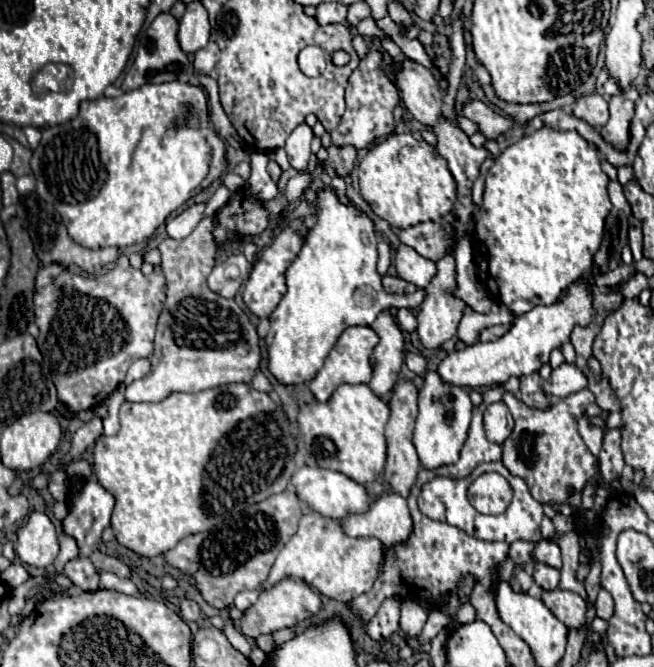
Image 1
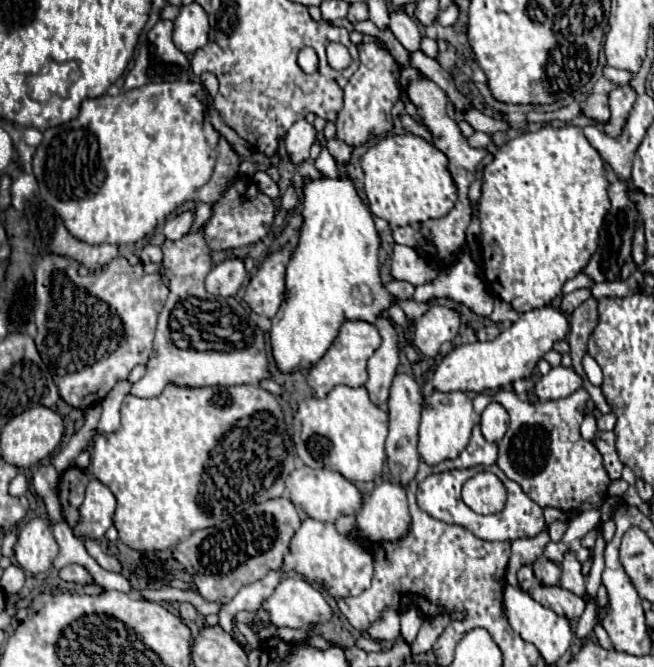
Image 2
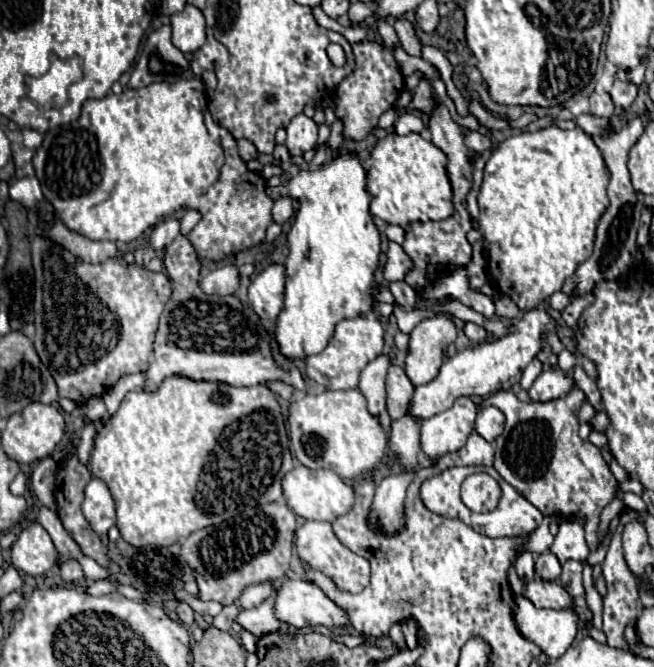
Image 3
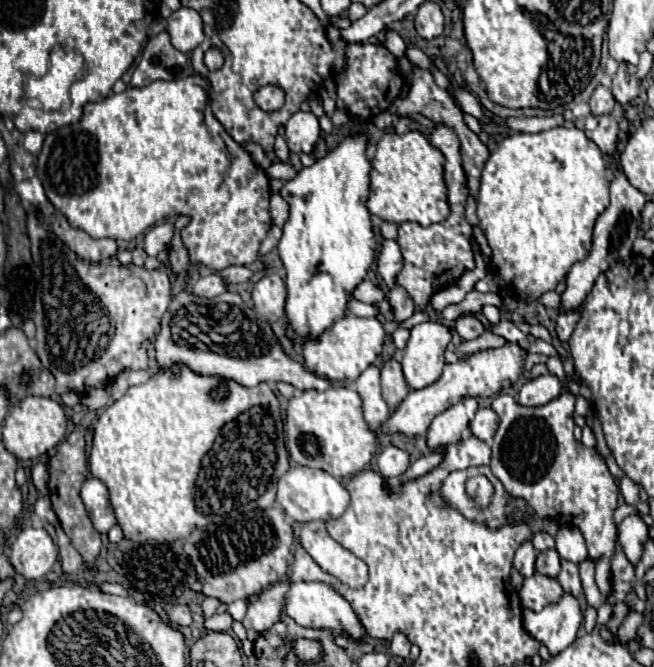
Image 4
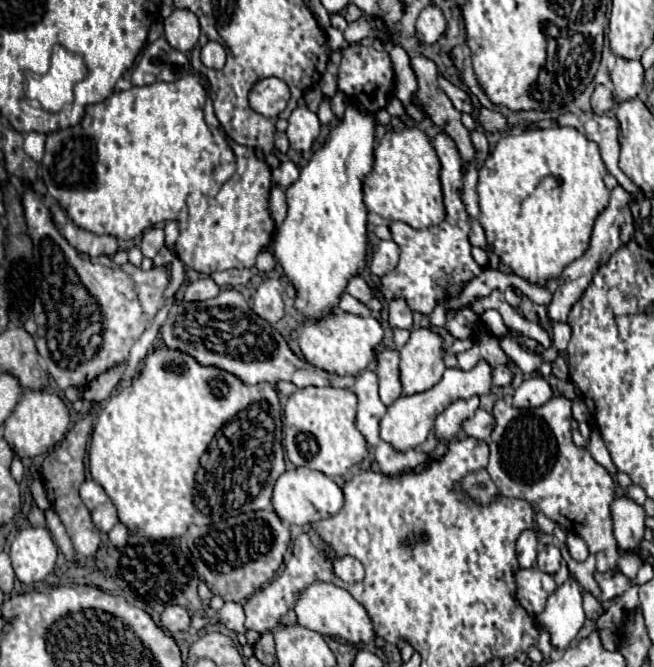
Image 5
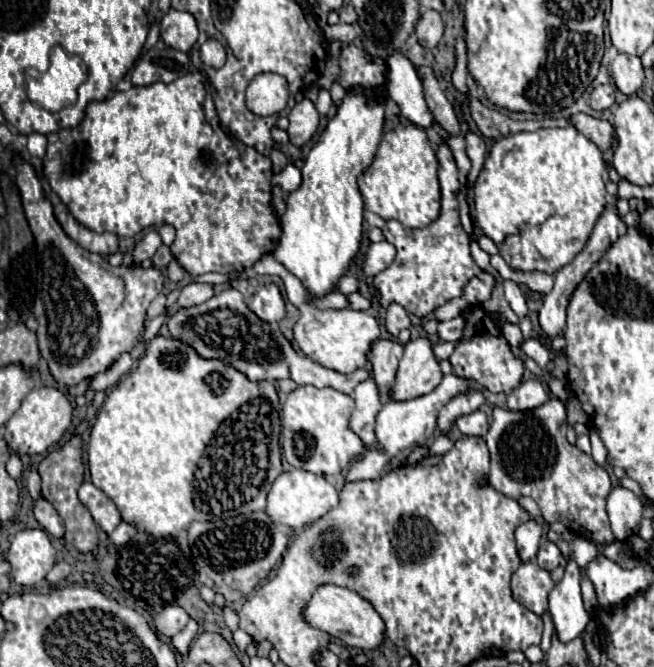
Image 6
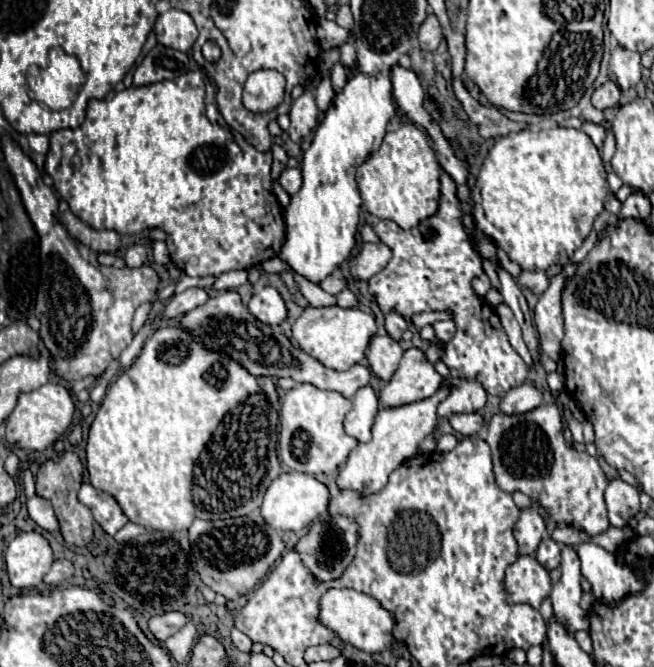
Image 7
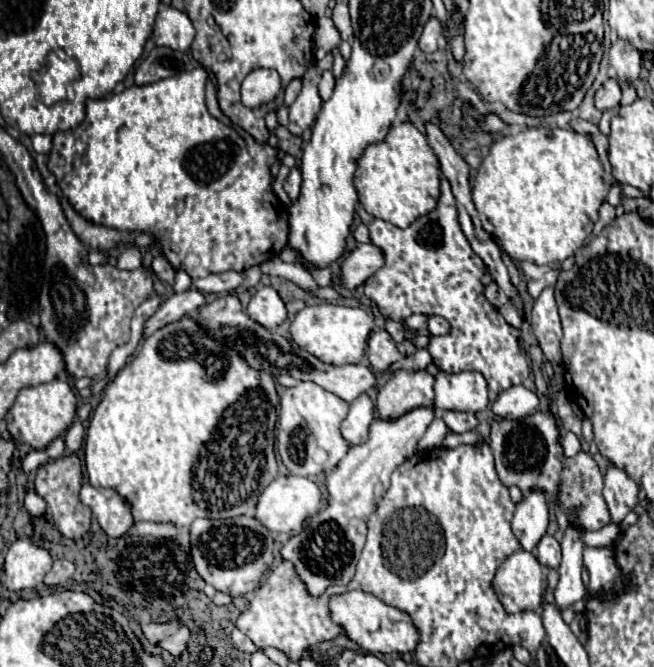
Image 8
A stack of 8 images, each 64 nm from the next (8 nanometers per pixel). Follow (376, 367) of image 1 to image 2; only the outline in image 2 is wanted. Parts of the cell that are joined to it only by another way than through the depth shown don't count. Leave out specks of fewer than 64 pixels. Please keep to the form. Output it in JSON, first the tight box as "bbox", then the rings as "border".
{"bbox":[364,316,398,406],"border":[[[384,316],[376,320],[376,326],[382,334],[382,346],[376,354],[368,360],[368,380],[364,388],[368,390],[372,402],[376,406],[384,406],[388,400],[388,390],[392,378],[398,368],[398,336],[392,322]]]}

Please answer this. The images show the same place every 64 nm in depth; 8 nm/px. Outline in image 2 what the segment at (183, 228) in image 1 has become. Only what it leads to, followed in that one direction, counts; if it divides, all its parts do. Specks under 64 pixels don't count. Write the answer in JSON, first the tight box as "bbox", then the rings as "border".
{"bbox":[162,212,194,240],"border":[[[184,212],[184,214],[176,216],[176,218],[170,218],[170,220],[164,224],[162,234],[166,236],[166,240],[180,240],[182,236],[186,236],[192,220],[194,220],[194,214],[192,214],[192,212]]]}

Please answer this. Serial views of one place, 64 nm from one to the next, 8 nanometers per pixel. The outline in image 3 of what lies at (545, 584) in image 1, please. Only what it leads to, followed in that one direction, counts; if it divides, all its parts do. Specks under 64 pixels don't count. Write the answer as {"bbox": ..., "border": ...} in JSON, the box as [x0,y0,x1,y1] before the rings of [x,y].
{"bbox":[536,552,560,580],"border":[[[544,552],[536,556],[536,574],[544,580],[558,580],[560,562],[552,552]]]}

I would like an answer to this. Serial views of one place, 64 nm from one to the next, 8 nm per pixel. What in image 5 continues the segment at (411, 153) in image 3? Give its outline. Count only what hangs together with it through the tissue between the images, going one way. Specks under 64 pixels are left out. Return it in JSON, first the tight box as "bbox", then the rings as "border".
{"bbox":[364,128,444,228],"border":[[[418,128],[388,130],[376,146],[374,168],[364,178],[364,204],[384,220],[400,220],[412,228],[428,228],[442,222],[444,204],[440,188],[440,162],[428,136]]]}

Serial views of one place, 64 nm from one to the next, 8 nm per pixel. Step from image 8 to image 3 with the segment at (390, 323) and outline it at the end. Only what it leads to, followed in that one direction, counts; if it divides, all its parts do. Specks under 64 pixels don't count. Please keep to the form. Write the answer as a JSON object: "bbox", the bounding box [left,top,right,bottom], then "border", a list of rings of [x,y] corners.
{"bbox":[390,282,416,312],"border":[[[394,282],[390,284],[390,292],[394,296],[394,300],[398,302],[398,306],[404,310],[404,312],[412,312],[416,308],[416,290],[410,288],[406,282]]]}

